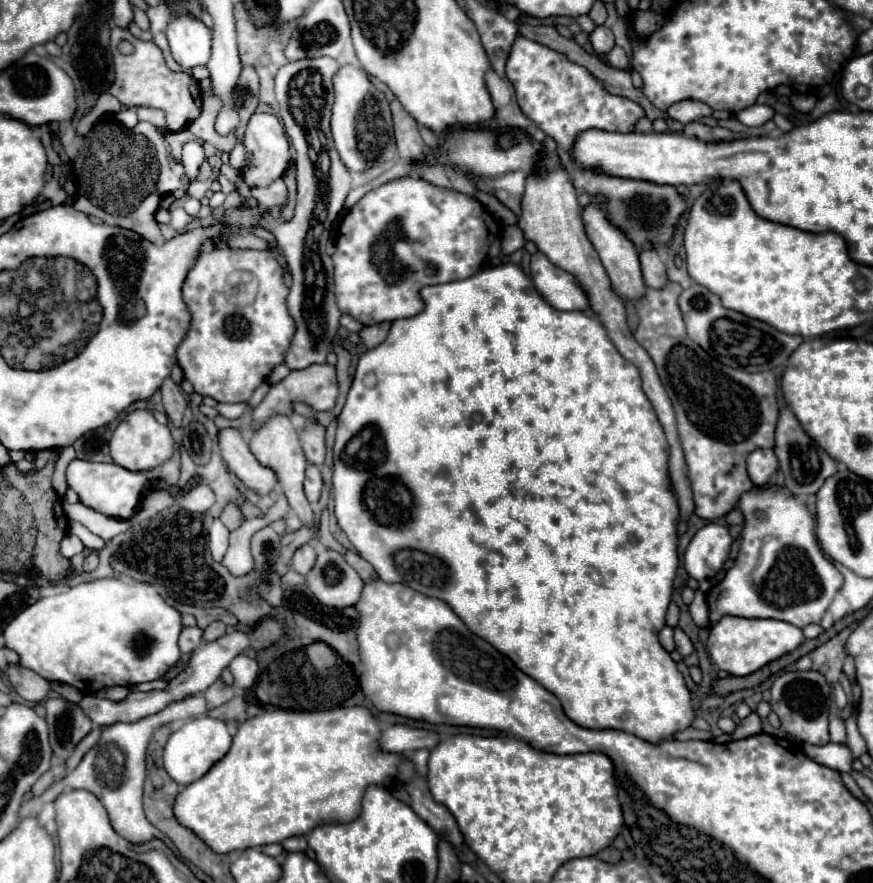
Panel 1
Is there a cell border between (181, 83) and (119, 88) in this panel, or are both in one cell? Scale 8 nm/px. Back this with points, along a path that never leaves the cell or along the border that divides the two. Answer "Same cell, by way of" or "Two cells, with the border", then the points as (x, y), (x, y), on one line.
Same cell, by way of (149, 83)

